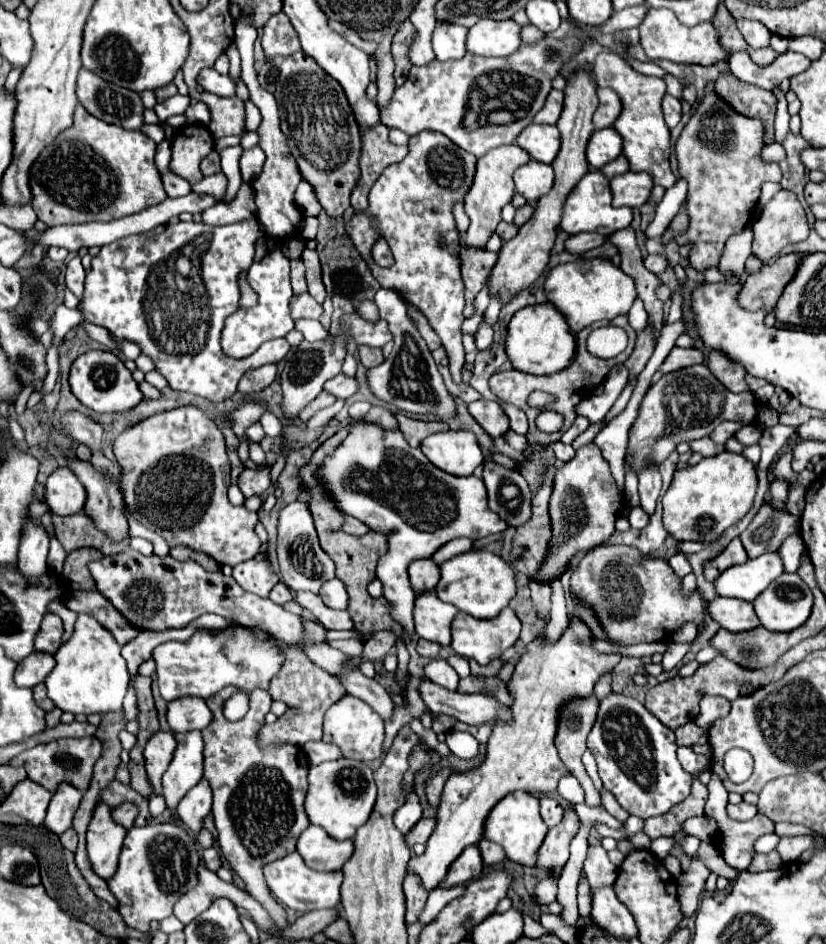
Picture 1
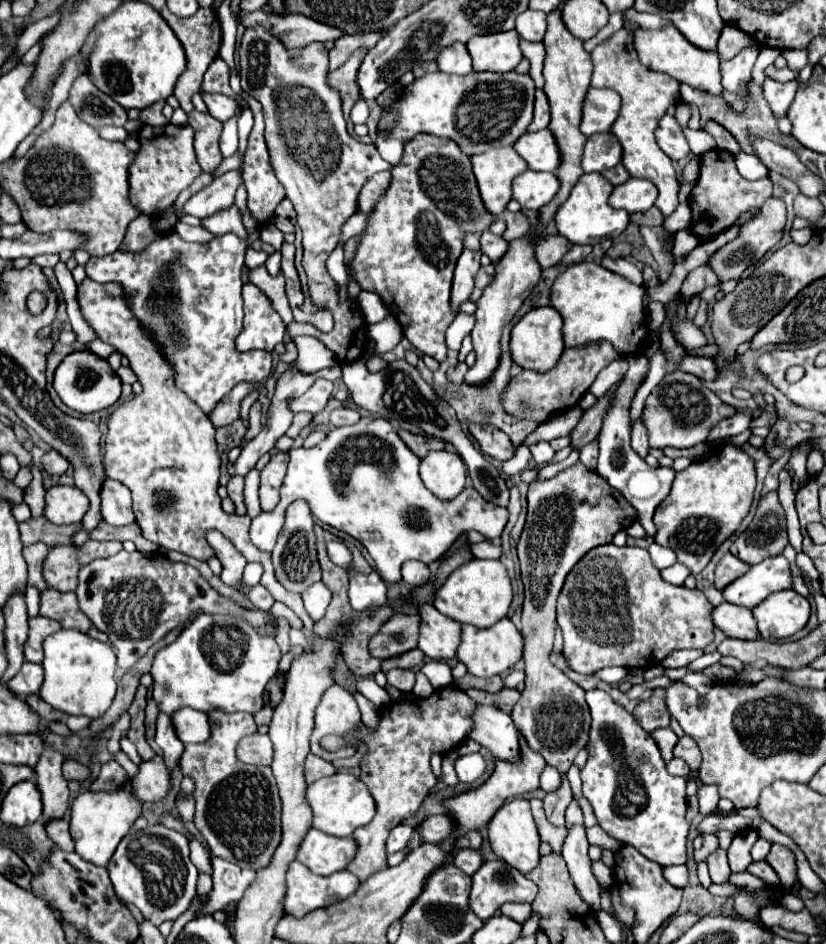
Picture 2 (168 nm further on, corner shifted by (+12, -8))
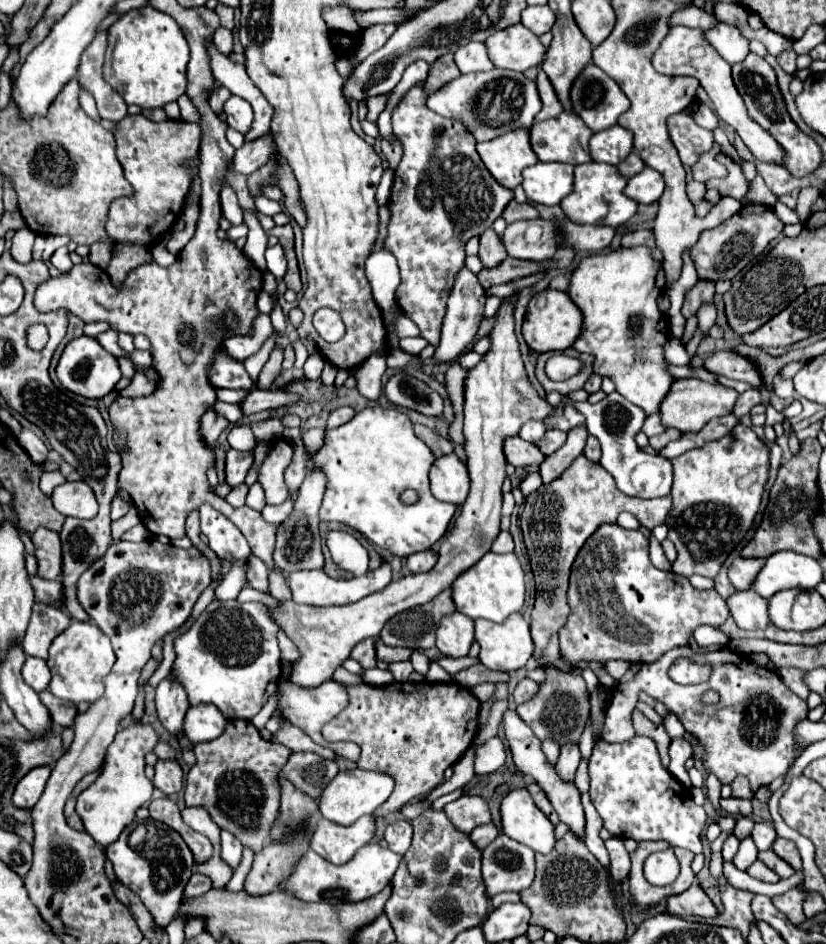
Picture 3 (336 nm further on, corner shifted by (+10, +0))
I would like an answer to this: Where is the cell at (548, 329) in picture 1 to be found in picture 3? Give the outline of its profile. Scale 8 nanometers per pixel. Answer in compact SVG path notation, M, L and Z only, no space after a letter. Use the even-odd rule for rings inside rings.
M546 288L542 292L536 292L528 304L528 312L522 324L522 334L526 338L526 344L536 352L552 352L552 350L566 350L574 344L574 340L580 336L582 330L582 312L580 308L570 300L570 296L562 290Z

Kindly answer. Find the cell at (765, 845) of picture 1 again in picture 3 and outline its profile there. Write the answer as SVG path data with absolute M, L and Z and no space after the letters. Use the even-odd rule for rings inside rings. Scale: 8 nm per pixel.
M756 822L754 830L752 830L752 838L754 838L758 850L768 850L768 848L772 848L772 844L776 840L776 830L772 824Z

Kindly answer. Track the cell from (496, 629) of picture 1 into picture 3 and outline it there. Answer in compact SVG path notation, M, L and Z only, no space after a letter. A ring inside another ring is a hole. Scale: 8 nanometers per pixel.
M512 614L502 624L476 620L476 640L480 644L480 660L490 670L512 672L524 668L534 654L530 624L522 614Z

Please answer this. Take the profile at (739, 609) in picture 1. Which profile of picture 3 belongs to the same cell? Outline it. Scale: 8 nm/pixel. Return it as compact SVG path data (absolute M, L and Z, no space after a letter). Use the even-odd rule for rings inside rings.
M754 590L732 594L728 598L728 608L736 624L744 630L758 630L770 626L768 600L760 598L760 594L756 594Z

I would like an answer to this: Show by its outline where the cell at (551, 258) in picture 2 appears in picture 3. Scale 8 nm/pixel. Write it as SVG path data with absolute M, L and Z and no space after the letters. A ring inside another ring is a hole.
M520 220L506 226L500 236L508 256L520 260L548 260L556 252L558 230L550 220Z

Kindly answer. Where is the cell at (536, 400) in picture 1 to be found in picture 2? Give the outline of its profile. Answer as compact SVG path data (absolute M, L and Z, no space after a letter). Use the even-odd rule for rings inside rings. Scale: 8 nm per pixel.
M580 406L567 409L566 412L562 412L562 415L558 415L558 418L552 417L550 421L542 423L533 434L523 440L523 444L529 447L542 440L550 442L556 438L570 435L571 431L576 428L576 424L580 422L582 414L584 414L584 410L580 410Z

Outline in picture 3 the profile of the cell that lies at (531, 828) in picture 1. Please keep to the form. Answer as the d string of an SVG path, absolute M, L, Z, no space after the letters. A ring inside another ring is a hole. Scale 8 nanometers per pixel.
M526 788L512 790L500 806L502 814L502 832L512 840L532 848L534 852L548 854L554 844L554 824L548 822L546 814L532 802L532 796Z

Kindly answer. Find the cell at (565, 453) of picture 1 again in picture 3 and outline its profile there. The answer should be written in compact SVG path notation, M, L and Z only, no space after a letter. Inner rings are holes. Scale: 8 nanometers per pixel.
M532 420L532 422L526 422L526 424L520 428L518 436L524 438L524 440L528 440L528 442L538 442L538 440L544 436L544 432L546 432L544 422Z

